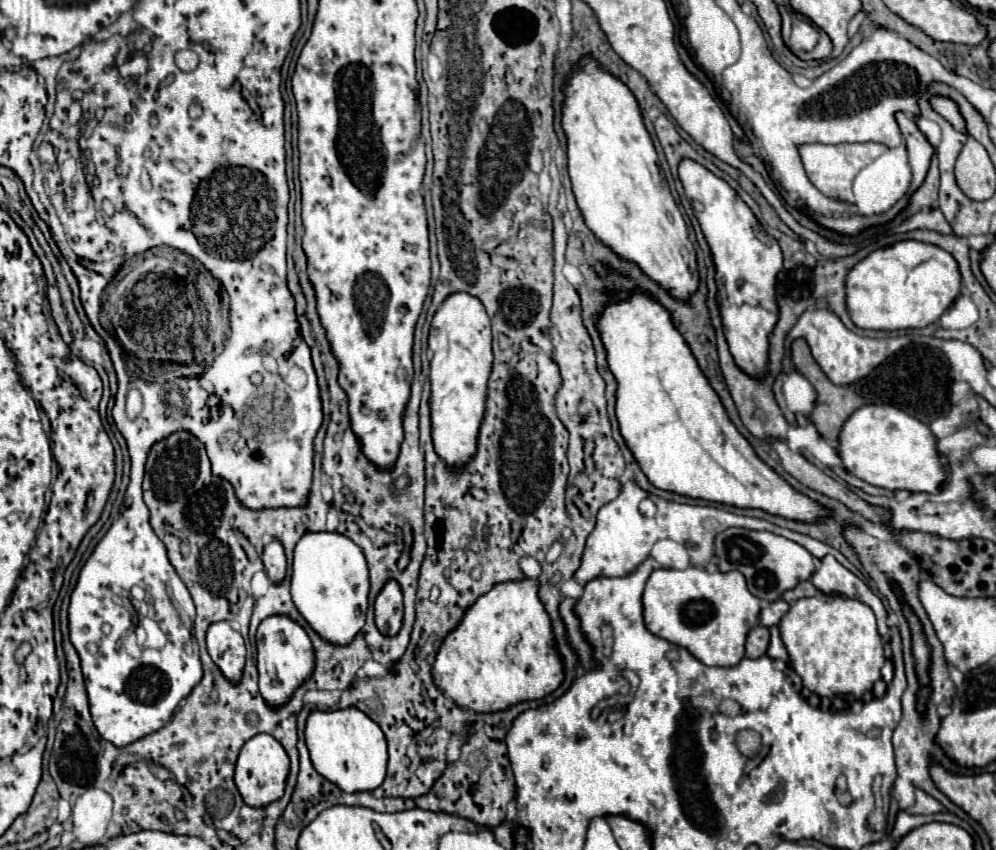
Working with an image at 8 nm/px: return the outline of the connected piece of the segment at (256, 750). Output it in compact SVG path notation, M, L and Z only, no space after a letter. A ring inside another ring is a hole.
M255 735L242 747L235 765L234 781L237 787L243 787L245 803L251 807L265 807L267 803L283 797L285 779L289 773L289 757L281 743L271 735Z

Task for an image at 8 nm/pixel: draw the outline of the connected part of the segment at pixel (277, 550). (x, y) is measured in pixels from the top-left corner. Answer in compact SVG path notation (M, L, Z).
M271 541L263 549L263 565L273 583L279 583L285 573L287 573L287 563L285 563L285 549L279 541Z

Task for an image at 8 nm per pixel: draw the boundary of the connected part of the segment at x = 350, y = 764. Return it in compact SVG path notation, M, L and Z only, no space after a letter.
M357 707L335 711L311 711L305 725L305 743L311 753L313 767L319 775L335 783L345 793L373 791L385 779L387 741L381 727Z

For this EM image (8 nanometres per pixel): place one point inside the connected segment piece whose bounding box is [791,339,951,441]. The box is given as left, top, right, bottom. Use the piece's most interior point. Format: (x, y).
(916, 379)

